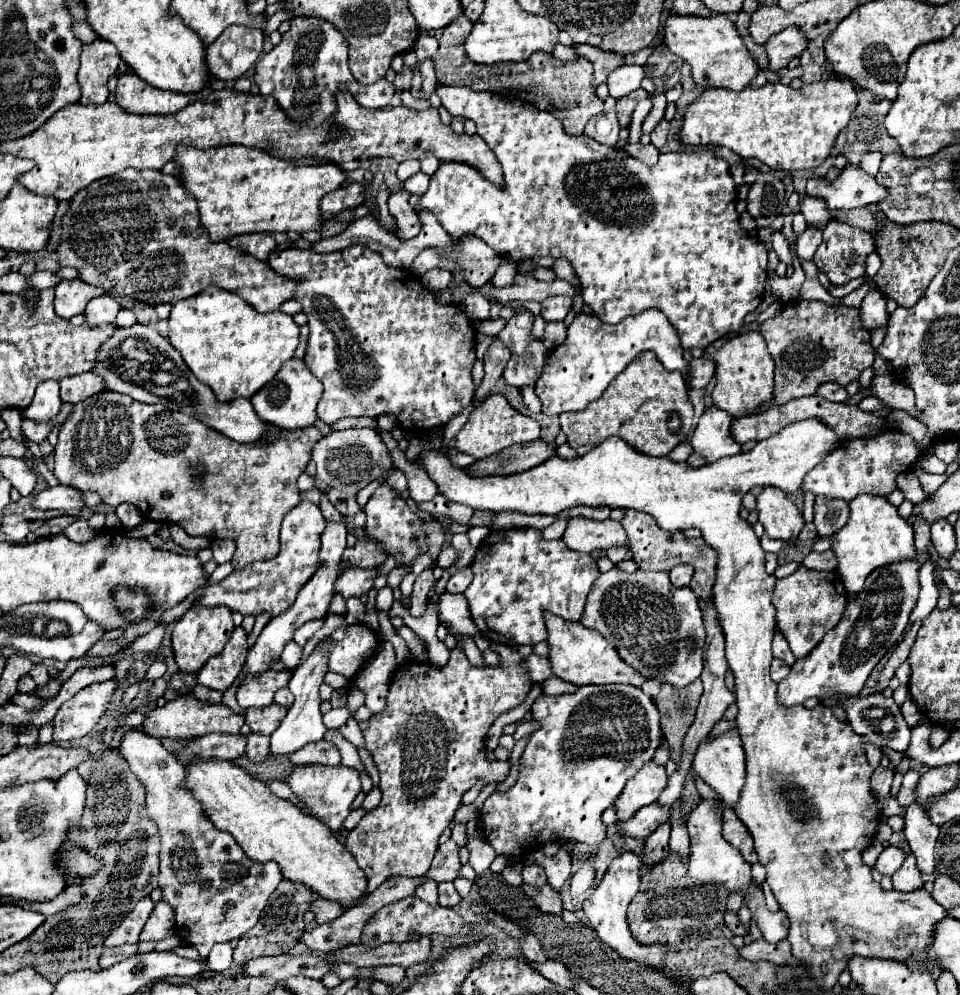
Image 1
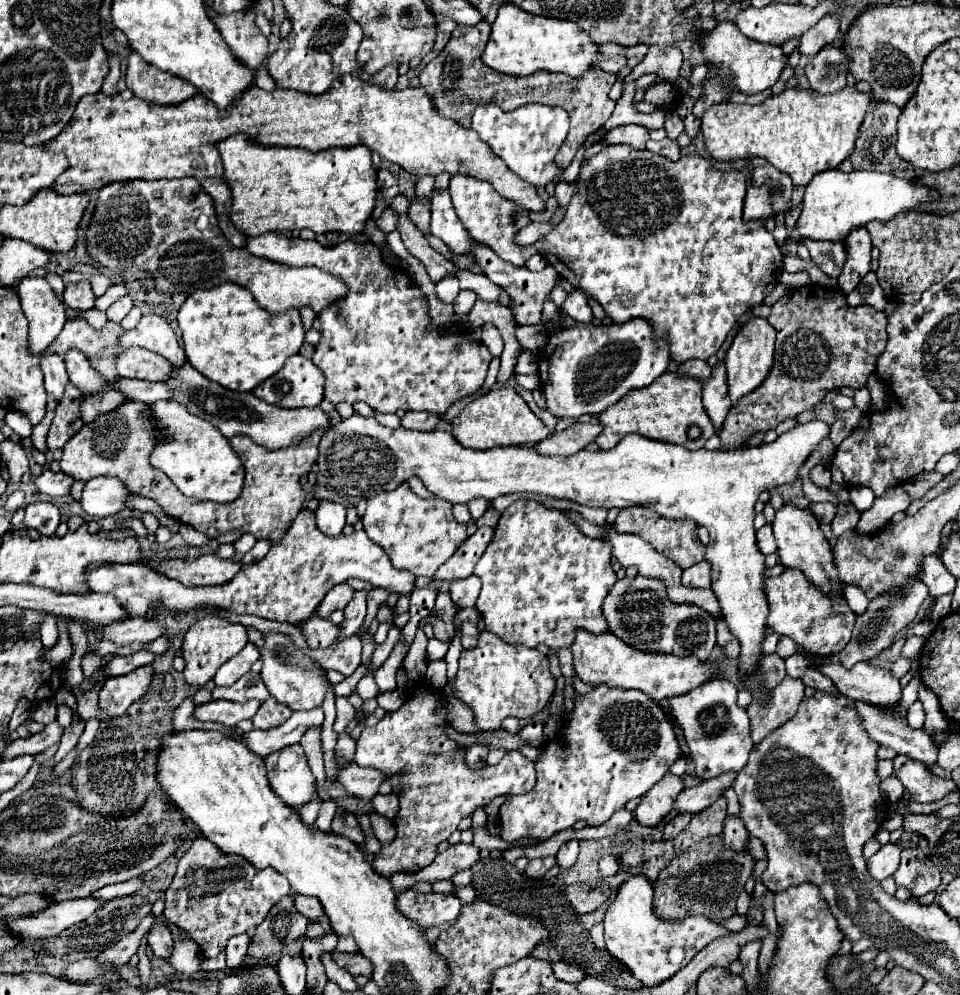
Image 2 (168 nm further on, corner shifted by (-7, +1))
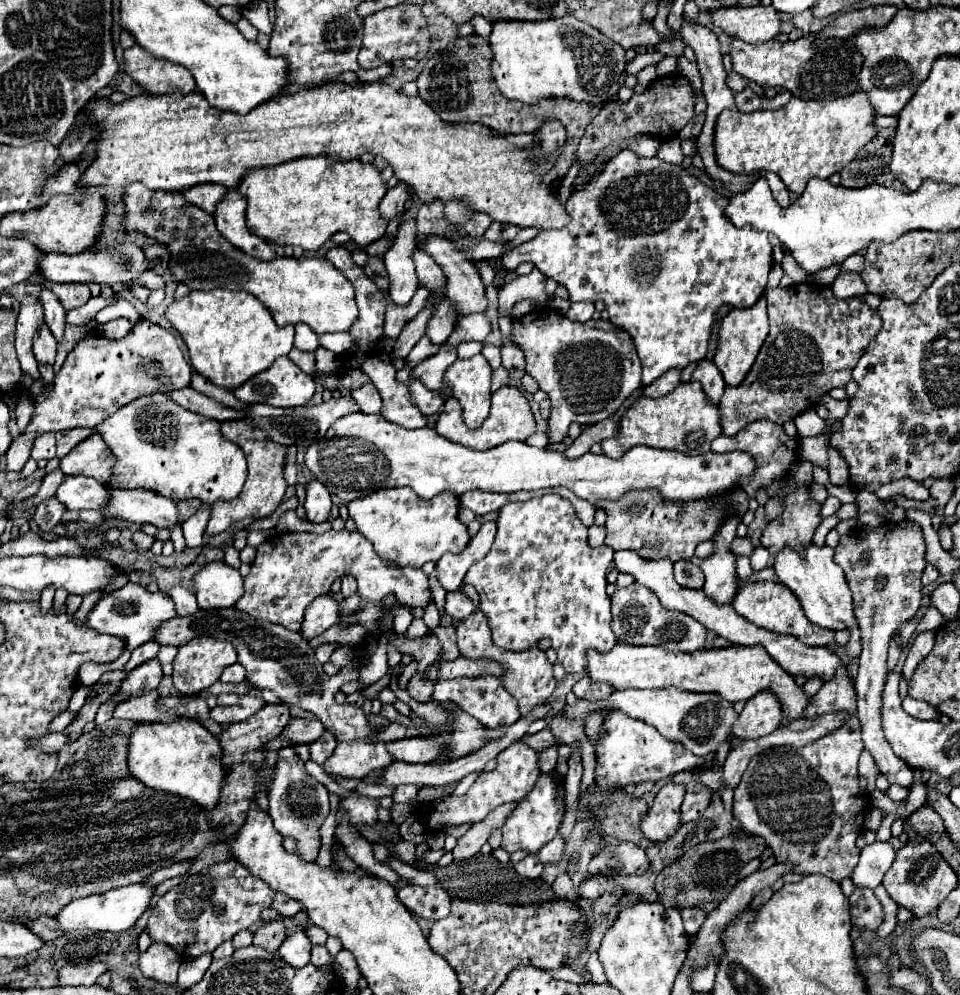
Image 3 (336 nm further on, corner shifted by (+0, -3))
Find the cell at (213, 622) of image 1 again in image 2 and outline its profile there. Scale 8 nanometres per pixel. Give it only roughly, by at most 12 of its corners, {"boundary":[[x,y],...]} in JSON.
{"boundary":[[212,613],[186,631],[186,683],[202,687],[248,643]]}

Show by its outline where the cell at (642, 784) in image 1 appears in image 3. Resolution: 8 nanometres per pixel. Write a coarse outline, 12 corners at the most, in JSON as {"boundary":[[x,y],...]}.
{"boundary":[[667,783],[643,817],[651,841],[667,841],[683,825],[685,787]]}

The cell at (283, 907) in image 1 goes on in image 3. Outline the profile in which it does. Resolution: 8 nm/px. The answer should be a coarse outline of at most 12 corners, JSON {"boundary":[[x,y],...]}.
{"boundary":[[283,921],[259,925],[253,943],[275,951],[287,933]]}

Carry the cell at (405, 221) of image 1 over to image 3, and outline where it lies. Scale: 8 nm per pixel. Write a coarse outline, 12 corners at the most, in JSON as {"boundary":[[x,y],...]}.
{"boundary":[[451,241],[425,245],[461,315],[485,313],[479,271]]}

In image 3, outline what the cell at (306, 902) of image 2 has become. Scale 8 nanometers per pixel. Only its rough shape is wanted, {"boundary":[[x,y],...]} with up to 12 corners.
{"boundary":[[275,893],[271,909],[283,917],[301,911],[301,903],[285,893]]}

